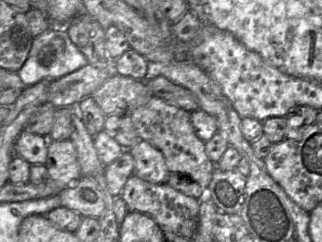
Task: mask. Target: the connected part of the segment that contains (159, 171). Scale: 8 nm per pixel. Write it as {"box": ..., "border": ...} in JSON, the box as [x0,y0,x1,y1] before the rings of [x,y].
{"box":[130,140,170,184],"border":[[[139,140],[130,149],[134,159],[134,174],[153,184],[166,183],[170,171],[163,154],[144,140]]]}

